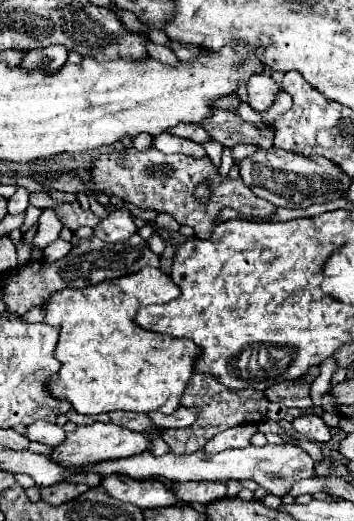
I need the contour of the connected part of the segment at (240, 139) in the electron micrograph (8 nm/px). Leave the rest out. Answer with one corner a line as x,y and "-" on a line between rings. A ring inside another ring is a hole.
214,109
212,117
202,123
208,135
222,143
224,147
234,147
238,143
254,145
256,149
272,149
274,147
274,127
258,127
254,123
242,121
236,113

